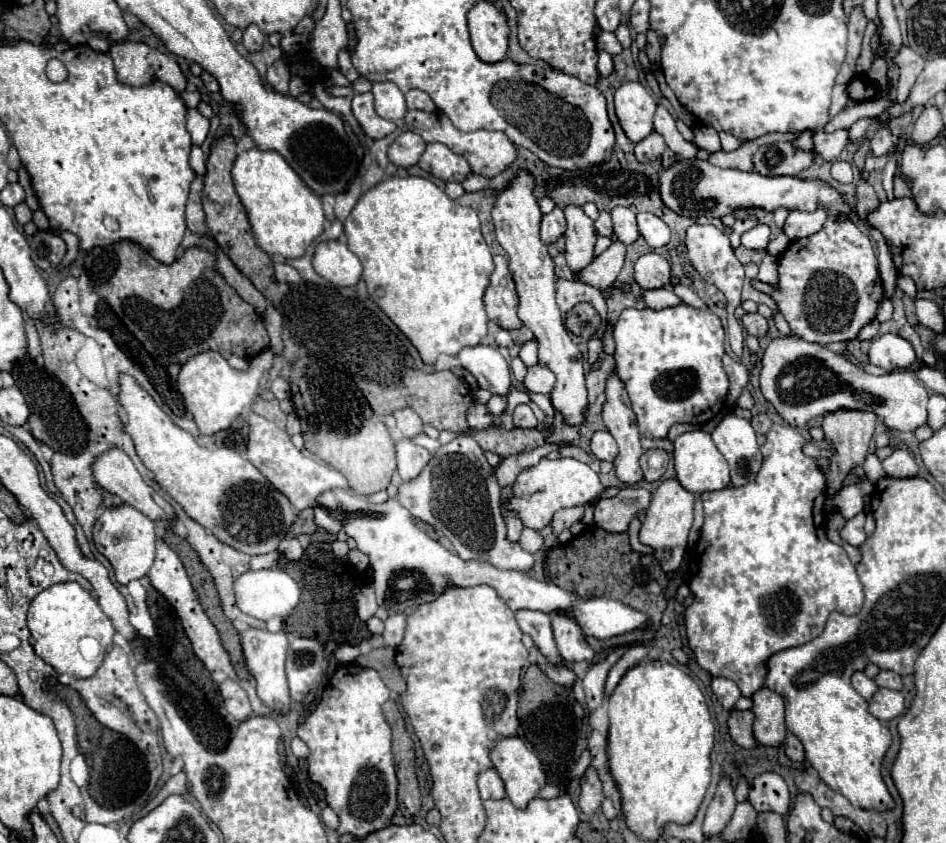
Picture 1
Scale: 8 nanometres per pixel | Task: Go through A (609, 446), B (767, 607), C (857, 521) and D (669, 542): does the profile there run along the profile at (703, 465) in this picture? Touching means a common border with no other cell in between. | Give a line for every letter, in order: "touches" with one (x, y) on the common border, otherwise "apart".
A: apart
B: touches (715, 490)
C: apart
D: touches (684, 487)

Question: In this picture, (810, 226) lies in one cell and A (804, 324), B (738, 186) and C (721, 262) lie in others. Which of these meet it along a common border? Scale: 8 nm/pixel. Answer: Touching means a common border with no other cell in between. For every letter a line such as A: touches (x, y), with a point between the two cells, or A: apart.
A: touches (814, 232)
B: touches (811, 211)
C: apart

